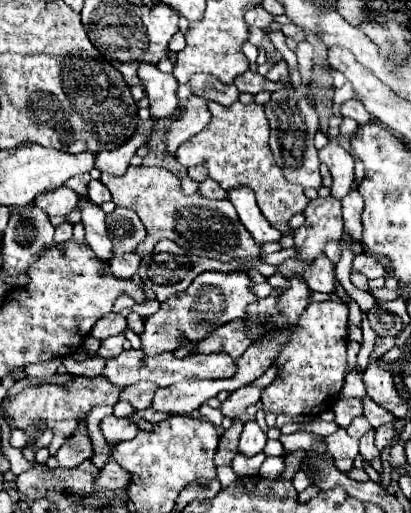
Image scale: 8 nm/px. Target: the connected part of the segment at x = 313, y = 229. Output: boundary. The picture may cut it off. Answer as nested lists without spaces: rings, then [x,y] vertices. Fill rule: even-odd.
[[[333,196],[315,198],[303,210],[305,222],[299,226],[295,236],[295,246],[299,248],[299,260],[313,260],[323,254],[323,246],[333,240],[339,242],[343,236],[343,218],[341,218],[341,202]]]

